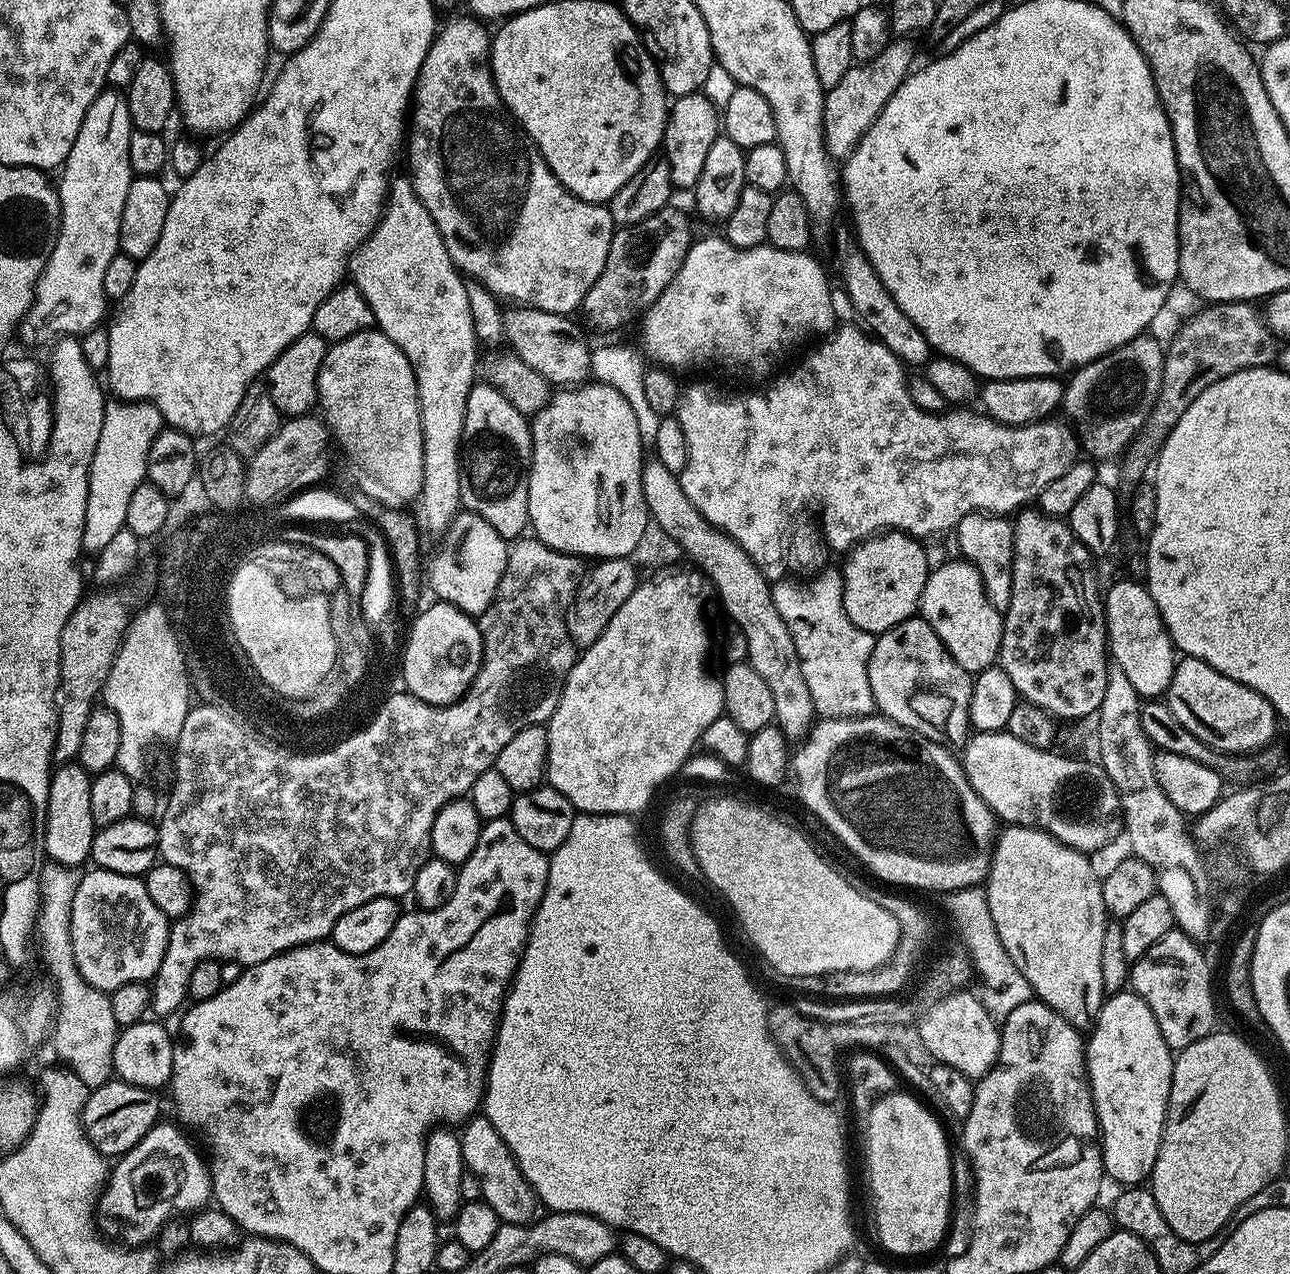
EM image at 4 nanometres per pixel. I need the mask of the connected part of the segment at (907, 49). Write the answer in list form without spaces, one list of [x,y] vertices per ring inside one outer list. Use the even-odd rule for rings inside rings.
[[[902,38],[889,39],[888,45],[878,54],[878,58],[853,63],[850,70],[838,82],[838,86],[827,89],[824,98],[824,145],[832,158],[847,158],[858,146],[858,142],[870,130],[870,126],[882,114],[886,102],[894,98],[894,90],[913,71],[912,59],[915,48]]]

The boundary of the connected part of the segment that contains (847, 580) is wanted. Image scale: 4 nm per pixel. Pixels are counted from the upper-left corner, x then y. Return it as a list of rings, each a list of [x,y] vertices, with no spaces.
[[[889,530],[855,545],[847,553],[848,561],[842,564],[844,609],[850,622],[854,622],[854,626],[873,634],[879,634],[913,619],[919,613],[922,590],[926,586],[926,578],[930,571],[928,556],[920,544],[923,543],[917,537],[908,535],[907,532]]]

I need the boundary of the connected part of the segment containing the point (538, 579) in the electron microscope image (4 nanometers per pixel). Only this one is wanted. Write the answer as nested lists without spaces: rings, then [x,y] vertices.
[[[517,539],[509,547],[506,570],[502,574],[502,582],[498,584],[496,596],[490,602],[488,609],[478,617],[480,637],[484,643],[484,656],[480,659],[478,674],[467,692],[465,692],[464,697],[460,700],[455,700],[452,704],[445,704],[443,706],[439,704],[427,704],[419,700],[416,696],[413,696],[411,699],[405,699],[404,696],[392,699],[391,702],[387,703],[387,707],[384,707],[383,711],[380,711],[380,720],[376,720],[376,724],[372,724],[372,728],[368,728],[368,732],[364,732],[364,736],[356,736],[356,740],[348,740],[348,744],[344,744],[344,748],[336,748],[336,752],[328,752],[328,756],[288,756],[288,752],[280,752],[280,748],[272,748],[272,744],[264,744],[264,740],[256,740],[256,736],[248,736],[248,732],[244,732],[244,728],[240,728],[240,724],[232,724],[232,720],[228,720],[228,716],[224,716],[224,712],[216,712],[216,708],[203,708],[200,703],[189,707],[188,713],[186,714],[186,722],[182,722],[182,730],[178,734],[178,738],[174,741],[174,748],[176,748],[176,782],[172,786],[172,793],[166,796],[166,803],[163,805],[158,817],[156,842],[158,845],[159,859],[170,866],[178,866],[178,870],[182,870],[188,875],[188,880],[192,884],[194,895],[188,912],[184,916],[175,917],[171,921],[168,945],[166,946],[165,954],[162,955],[162,964],[158,966],[155,976],[150,981],[150,987],[152,989],[150,1012],[153,1017],[166,1018],[172,1012],[181,1011],[182,1006],[180,1006],[180,1003],[185,1003],[188,995],[190,974],[194,971],[194,966],[198,966],[200,960],[218,960],[221,962],[233,960],[234,963],[240,964],[239,966],[261,964],[262,962],[266,962],[266,958],[274,958],[280,952],[289,952],[291,948],[298,948],[301,944],[314,944],[327,941],[332,935],[338,918],[342,918],[342,914],[350,914],[350,910],[354,910],[354,906],[362,906],[362,902],[370,902],[374,898],[382,898],[383,896],[401,898],[400,896],[405,895],[407,897],[411,893],[412,887],[414,886],[414,878],[418,874],[418,870],[422,870],[422,866],[432,856],[432,827],[434,826],[434,818],[438,814],[438,810],[442,810],[442,806],[446,802],[471,793],[472,787],[474,786],[474,778],[478,778],[478,774],[482,774],[485,770],[495,765],[496,756],[502,750],[502,746],[506,746],[506,742],[510,742],[510,738],[514,738],[514,734],[518,734],[518,730],[526,730],[526,726],[534,726],[535,724],[547,725],[548,720],[554,714],[554,710],[558,706],[560,695],[564,689],[564,679],[568,677],[568,671],[575,666],[578,659],[578,649],[570,638],[564,616],[568,612],[568,603],[572,601],[572,596],[576,592],[576,585],[582,575],[582,567],[580,568],[580,564],[582,564],[581,557],[568,556],[565,552],[555,552],[550,546],[546,546],[538,539]]]

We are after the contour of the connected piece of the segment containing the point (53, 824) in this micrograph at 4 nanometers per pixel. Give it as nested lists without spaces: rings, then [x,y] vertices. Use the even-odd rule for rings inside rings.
[[[79,762],[64,764],[52,773],[48,791],[48,813],[44,819],[42,848],[53,864],[80,866],[92,855],[92,839],[97,834],[94,814],[90,814],[92,776]]]

